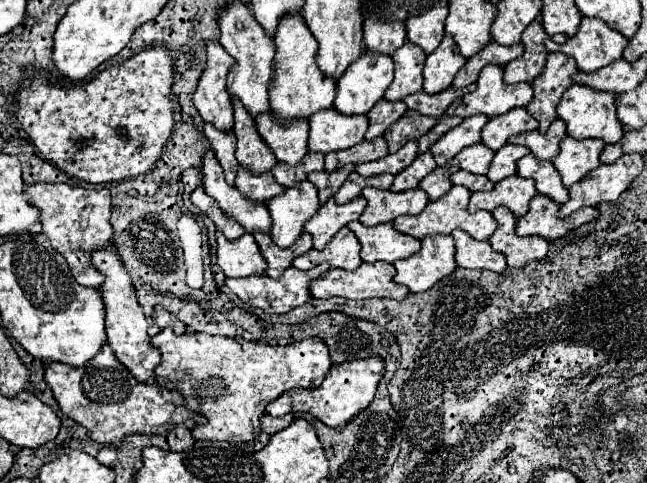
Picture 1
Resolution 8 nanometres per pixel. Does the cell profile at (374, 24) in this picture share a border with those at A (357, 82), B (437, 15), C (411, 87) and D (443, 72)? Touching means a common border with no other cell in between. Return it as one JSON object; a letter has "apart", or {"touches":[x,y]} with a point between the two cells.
{"A":{"touches":[377,53]},"B":{"touches":[405,30]},"C":{"touches":[397,48]},"D":"apart"}

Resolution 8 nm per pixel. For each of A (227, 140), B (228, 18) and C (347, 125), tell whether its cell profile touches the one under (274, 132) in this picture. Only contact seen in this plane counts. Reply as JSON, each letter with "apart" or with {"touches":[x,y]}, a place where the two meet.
{"A":"apart","B":{"touches":[262,114]},"C":{"touches":[308,136]}}

